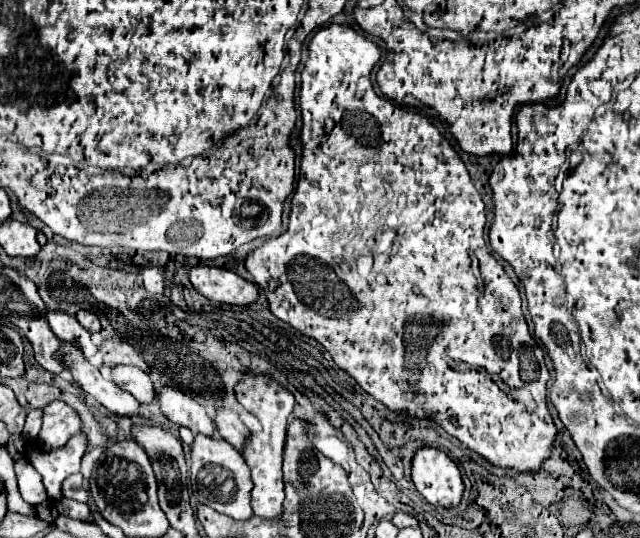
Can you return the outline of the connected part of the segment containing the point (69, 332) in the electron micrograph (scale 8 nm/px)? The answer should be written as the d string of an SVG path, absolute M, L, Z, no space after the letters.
M48 310L46 312L46 320L52 328L52 332L60 338L60 340L66 340L66 342L74 342L86 358L90 358L88 354L94 354L96 348L90 340L90 332L76 320L76 316L70 316L66 312L60 312L60 310Z

